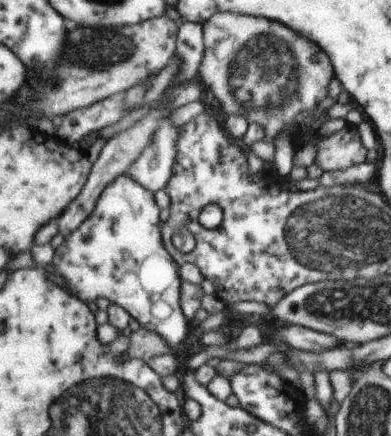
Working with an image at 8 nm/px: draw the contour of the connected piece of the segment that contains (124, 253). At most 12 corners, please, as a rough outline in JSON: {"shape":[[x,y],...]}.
{"shape":[[127,172],[57,248],[73,296],[108,298],[177,353],[195,323],[156,193]]}

